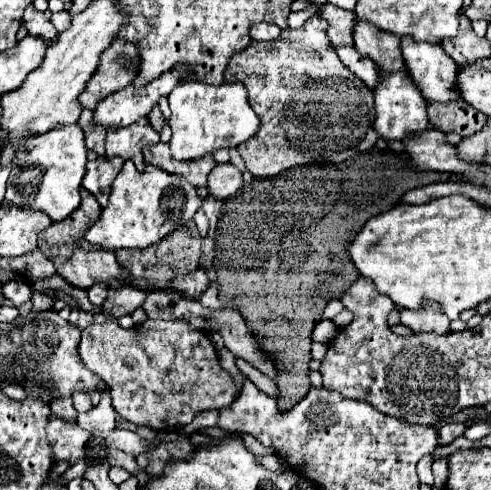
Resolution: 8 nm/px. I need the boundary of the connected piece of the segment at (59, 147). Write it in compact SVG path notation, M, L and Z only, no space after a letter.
M77 124L61 126L41 136L21 140L15 150L15 164L7 182L5 200L23 210L45 212L53 222L65 220L81 202L79 188L85 176L87 148L85 134Z

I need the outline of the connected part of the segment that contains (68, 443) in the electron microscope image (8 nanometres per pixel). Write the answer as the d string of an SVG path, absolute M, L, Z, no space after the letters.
M51 418L47 424L47 440L51 444L53 460L73 466L81 458L87 458L91 434L79 424L67 424L63 420Z

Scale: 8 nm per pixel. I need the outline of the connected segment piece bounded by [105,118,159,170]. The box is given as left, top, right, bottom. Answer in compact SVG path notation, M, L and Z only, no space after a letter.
M141 118L139 122L121 128L121 130L113 130L107 132L107 158L123 158L123 160L131 160L137 170L145 168L145 160L143 160L143 146L147 144L157 144L159 142L159 134L151 128L147 118Z

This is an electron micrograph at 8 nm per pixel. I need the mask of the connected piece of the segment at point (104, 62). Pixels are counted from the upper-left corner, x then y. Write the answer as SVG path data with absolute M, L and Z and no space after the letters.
M115 38L111 42L111 48L103 52L95 76L91 76L87 88L81 92L79 104L83 108L93 110L99 100L131 84L131 80L137 74L137 66L139 66L137 46L123 38Z

